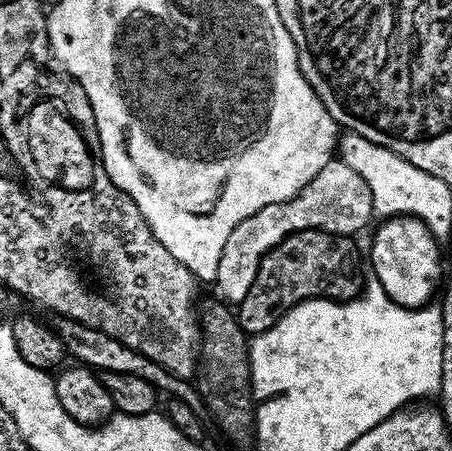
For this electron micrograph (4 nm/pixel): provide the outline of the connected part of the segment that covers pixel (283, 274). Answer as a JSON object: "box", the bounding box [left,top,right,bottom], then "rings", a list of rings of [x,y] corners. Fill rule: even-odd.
{"box":[237,228,360,334],"rings":[[[306,228],[273,246],[257,266],[253,286],[249,286],[245,298],[237,301],[237,319],[243,331],[258,334],[272,328],[290,308],[306,300],[341,301],[360,295],[359,252],[355,249],[355,242],[349,236]]]}

